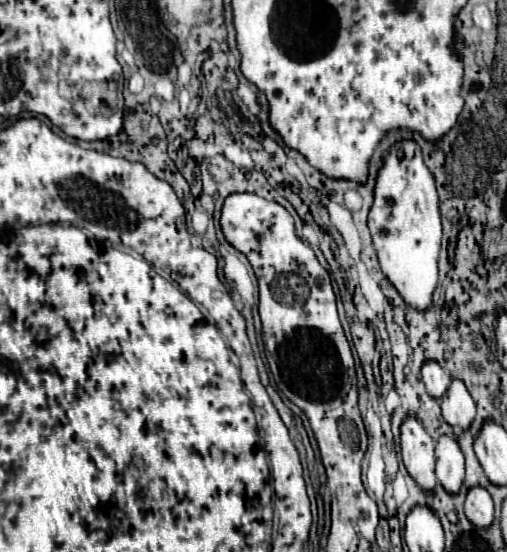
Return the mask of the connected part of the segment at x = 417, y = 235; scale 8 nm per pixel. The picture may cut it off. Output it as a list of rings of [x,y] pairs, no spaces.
[[[402,139],[386,155],[374,185],[374,203],[368,213],[368,227],[384,275],[416,309],[430,307],[438,281],[438,251],[442,239],[440,201],[432,171],[426,167],[422,149],[414,139]]]

